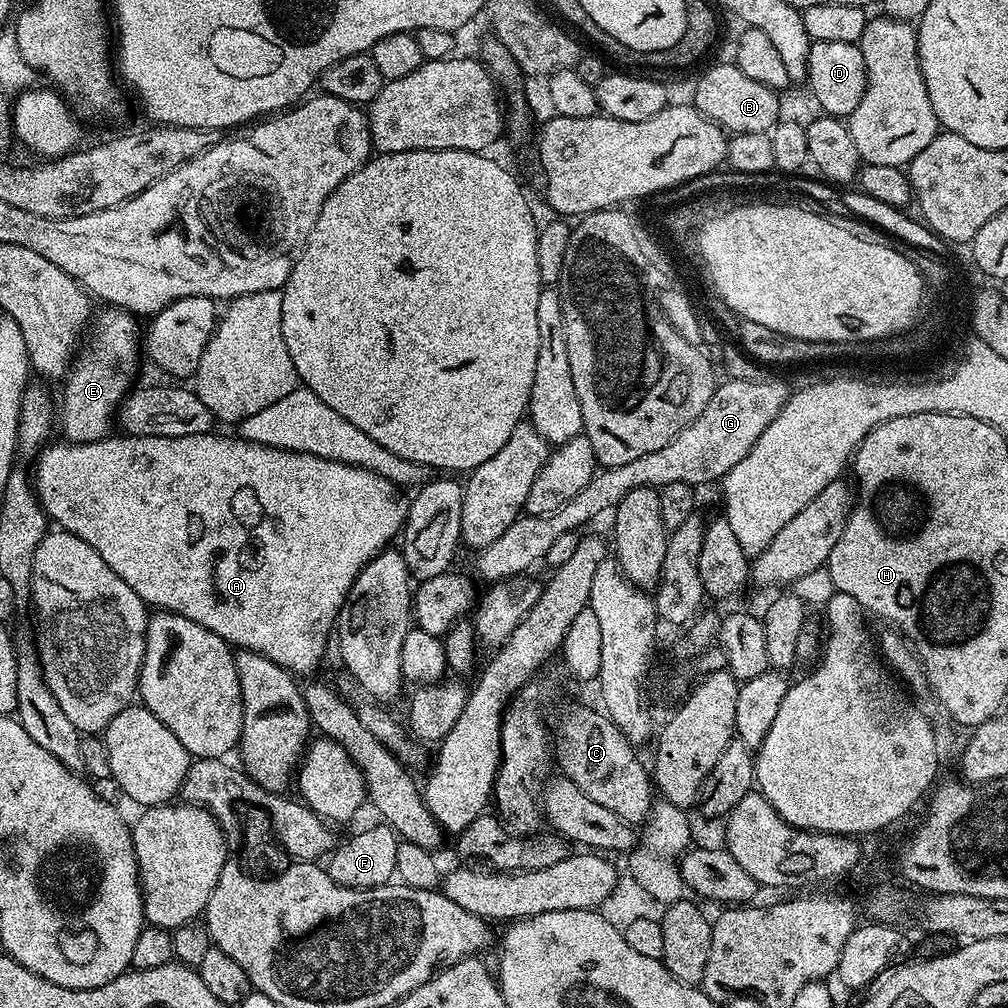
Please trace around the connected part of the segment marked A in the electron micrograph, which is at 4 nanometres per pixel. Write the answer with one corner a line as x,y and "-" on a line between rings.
215,431
190,434
182,438
116,435
109,434
103,440
85,444
52,442
40,449
35,461
37,464
36,476
34,472
34,491
49,521
56,523
57,520
60,523
57,525
63,531
74,534
82,538
82,542
94,546
102,562
106,562
106,566
110,566
110,570
114,570
114,574
118,574
118,578
122,578
122,582
126,582
126,586
130,586
134,594
138,594
138,598
144,600
145,605
156,610
177,612
179,616
190,618
198,622
198,626
206,626
206,630
218,634
218,638
222,638
233,649
245,648
262,654
270,658
270,662
293,674
312,672
316,667
321,667
327,636
335,629
336,617
340,614
340,607
348,596
350,586
354,586
360,571
378,553
385,551
395,536
397,539
401,535
404,519
408,517
409,501
406,496
404,500
405,493
386,478
368,469
316,457
310,453
271,448
237,438
235,435
216,436

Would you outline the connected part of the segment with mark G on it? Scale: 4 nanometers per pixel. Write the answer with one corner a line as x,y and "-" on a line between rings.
771,378
762,380
725,379
723,382
717,383
710,402
706,402
706,410
702,410
702,414
698,414
698,418
694,418
694,422
690,422
690,426
686,426
670,442
666,442
666,446
662,446
662,450
654,450
654,454
634,458
634,462
626,462
626,466
614,466
597,471
592,480
586,482
586,486
582,486
582,490
578,490
578,494
574,494
574,498
570,498
570,502
566,502
566,506
554,510
554,514
546,514
545,516
522,514
495,542
490,542
490,546
479,549
475,553
477,574
482,579
488,580
484,582
499,582
527,573
524,572
527,568
534,567
536,563
539,565
543,561
546,550
550,550
550,546
554,543
554,538
562,538
562,534
580,530
583,524
590,523
595,516
602,515
607,508
608,511
615,509
616,504
622,502
622,498
626,498
626,494
630,494
630,490
647,487
659,490
665,488
670,482
686,482
693,486
701,486
700,484
708,484
711,480
723,481
724,475
734,466
738,466
738,462
742,462
742,458
746,458
746,454
750,454
750,450
756,445
758,438
762,438
766,426
770,426
770,422
774,422
774,418
778,418
782,406
786,406
789,395
790,388
787,388
782,381
771,380

